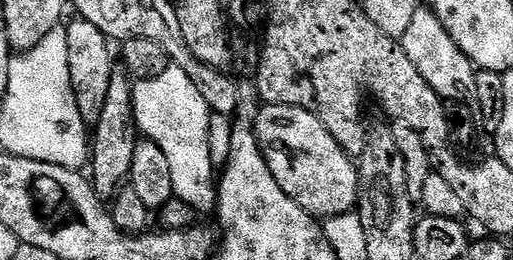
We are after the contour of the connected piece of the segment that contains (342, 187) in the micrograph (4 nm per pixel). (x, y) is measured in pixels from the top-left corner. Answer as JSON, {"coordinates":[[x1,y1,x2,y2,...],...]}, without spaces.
{"coordinates":[[264,104,253,121,255,138,273,179,281,191,289,195,309,216,316,219,340,217,359,204,359,167,352,157,333,139,333,135,309,111,292,105]]}

